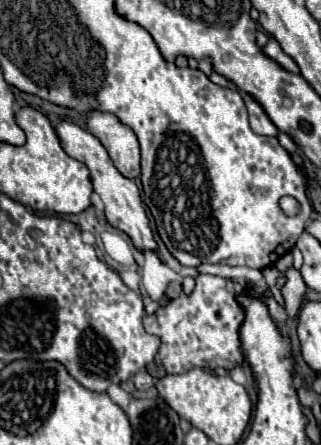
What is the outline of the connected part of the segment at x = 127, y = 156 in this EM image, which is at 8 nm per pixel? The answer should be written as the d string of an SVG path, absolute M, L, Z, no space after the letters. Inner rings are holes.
M91 111L87 119L87 131L93 131L93 135L101 139L103 147L109 151L109 157L113 159L121 175L125 175L127 179L137 179L141 175L139 171L141 155L137 137L115 115Z

